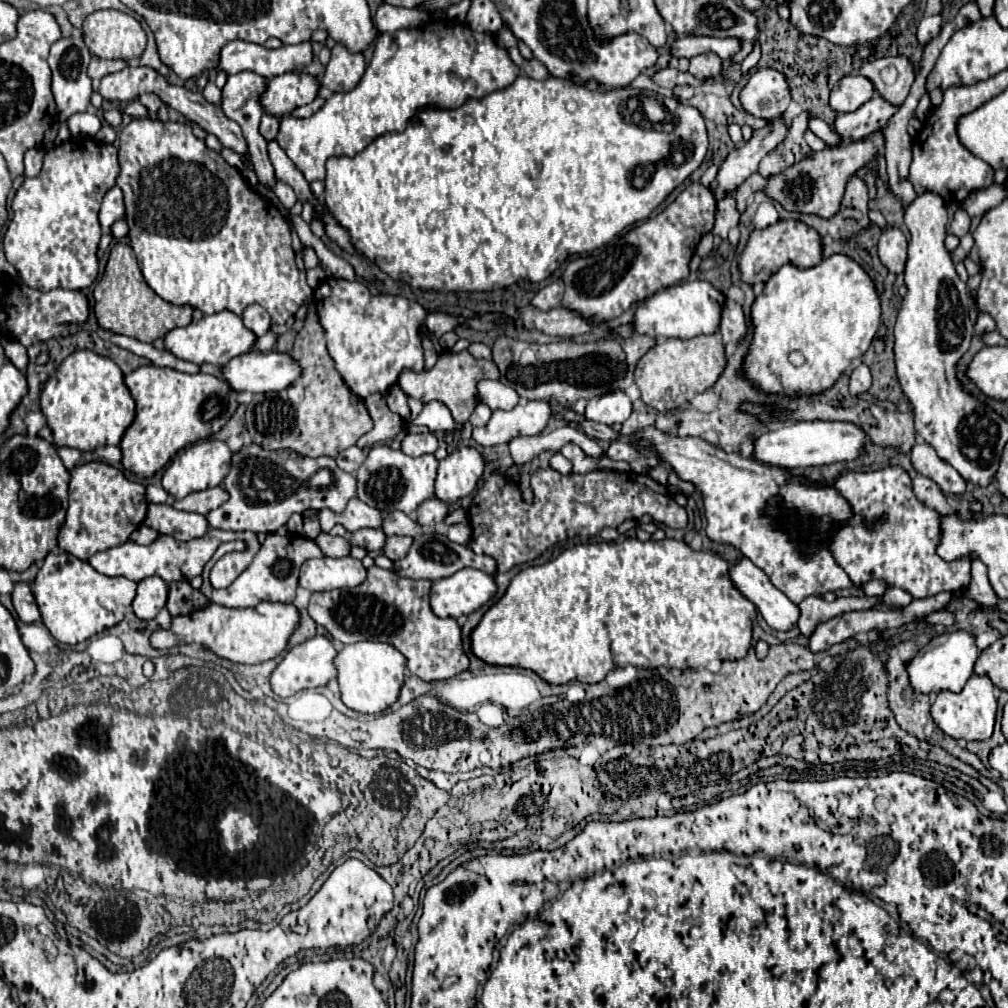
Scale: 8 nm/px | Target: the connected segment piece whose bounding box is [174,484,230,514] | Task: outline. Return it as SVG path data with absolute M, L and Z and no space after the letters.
M220 484L216 488L208 488L208 490L202 490L202 492L192 492L186 498L176 500L174 508L188 510L188 512L198 512L198 514L208 514L214 508L218 508L220 504L224 504L228 498L230 496L228 496L226 488L222 488L222 484Z

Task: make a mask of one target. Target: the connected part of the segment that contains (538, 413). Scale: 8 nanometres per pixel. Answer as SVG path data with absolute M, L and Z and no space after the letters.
M530 400L524 406L516 406L508 412L492 412L490 422L484 428L474 428L472 438L482 446L506 444L514 436L534 436L540 434L552 416L552 408L544 400Z

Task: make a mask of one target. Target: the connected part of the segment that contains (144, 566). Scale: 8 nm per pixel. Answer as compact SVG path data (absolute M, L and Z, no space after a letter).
M212 528L202 538L188 540L188 542L174 540L172 536L166 536L166 534L160 534L158 540L154 540L154 544L148 544L148 546L134 544L132 540L128 540L128 542L124 542L120 546L110 548L110 550L96 552L88 562L100 574L106 574L106 576L124 576L124 578L134 580L134 582L140 582L140 580L144 580L148 576L160 576L166 582L182 582L182 580L190 582L194 576L202 574L204 564L212 558L216 548L222 542L228 542L228 540L244 540L248 544L248 550L254 552L254 556L260 550L260 542L258 542L254 532L226 532L226 530Z

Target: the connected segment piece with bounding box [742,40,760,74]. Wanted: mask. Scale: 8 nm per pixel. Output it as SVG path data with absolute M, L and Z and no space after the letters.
M754 40L754 48L752 48L752 52L744 58L744 62L742 62L742 74L746 74L750 68L754 68L756 64L758 64L758 60L760 60L760 44L758 44L758 40Z

